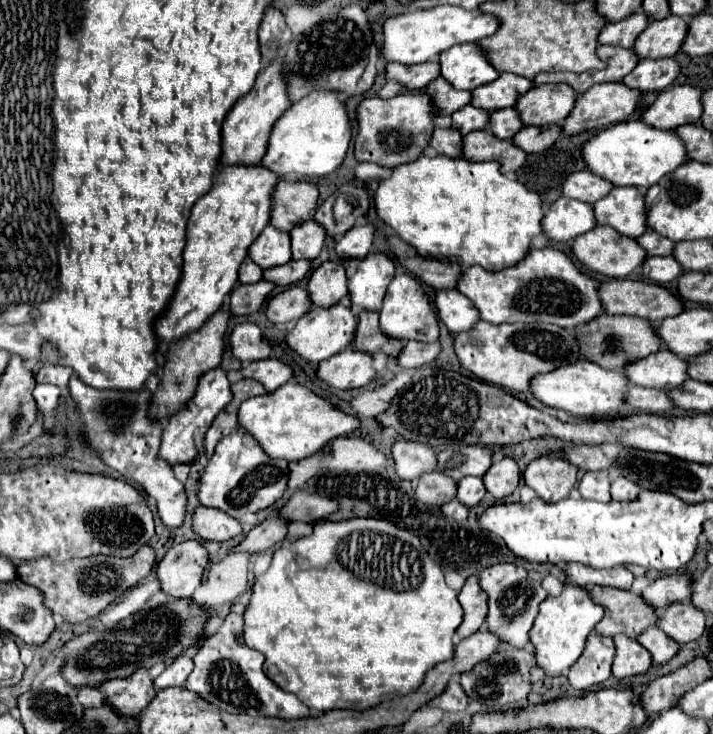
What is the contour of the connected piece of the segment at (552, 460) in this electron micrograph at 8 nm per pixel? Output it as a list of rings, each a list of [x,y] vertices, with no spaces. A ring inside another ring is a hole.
[[[538,457],[534,459],[526,471],[524,481],[530,489],[536,491],[546,503],[556,503],[568,497],[570,489],[578,481],[578,469],[574,469],[568,461],[560,457]]]

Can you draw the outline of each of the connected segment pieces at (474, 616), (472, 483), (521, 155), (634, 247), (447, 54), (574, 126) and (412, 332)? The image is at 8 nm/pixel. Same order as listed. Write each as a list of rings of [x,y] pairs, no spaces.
[[[476,575],[466,579],[466,585],[462,587],[458,599],[460,599],[460,605],[464,609],[464,621],[458,627],[458,633],[462,637],[468,637],[468,635],[476,633],[484,625],[486,611],[488,611],[488,597],[482,591]]]
[[[466,477],[458,481],[456,499],[466,507],[476,507],[484,495],[486,495],[486,489],[482,483],[482,477]]]
[[[472,131],[462,139],[462,157],[468,161],[498,161],[502,173],[514,173],[522,167],[526,153],[510,141],[496,139],[490,131]]]
[[[594,227],[590,229],[588,233],[582,233],[578,235],[574,241],[572,241],[572,255],[592,273],[598,273],[598,275],[604,275],[604,277],[614,277],[614,279],[620,279],[620,277],[626,277],[630,275],[634,269],[638,269],[646,257],[646,253],[642,251],[642,247],[638,247],[636,239],[630,239],[630,237],[622,237],[618,235],[612,227]]]
[[[466,43],[450,47],[450,51],[442,51],[438,63],[440,77],[444,77],[454,89],[472,91],[498,79],[498,71],[488,63],[482,51],[478,51],[476,43]]]
[[[624,83],[594,85],[576,99],[574,109],[562,123],[562,133],[576,135],[624,121],[636,109],[638,97],[640,91],[634,91]]]
[[[400,273],[392,279],[388,293],[384,297],[382,303],[382,311],[380,311],[380,327],[382,333],[398,339],[402,343],[406,341],[420,341],[420,343],[434,343],[438,339],[438,321],[436,321],[436,311],[430,305],[430,301],[426,299],[424,293],[424,285],[414,279],[414,275],[410,273]]]

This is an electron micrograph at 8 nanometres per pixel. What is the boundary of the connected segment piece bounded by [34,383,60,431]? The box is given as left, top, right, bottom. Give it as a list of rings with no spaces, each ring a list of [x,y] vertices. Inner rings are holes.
[[[38,383],[36,389],[34,389],[34,399],[38,403],[38,409],[44,413],[44,427],[50,431],[50,413],[54,411],[56,403],[58,403],[58,397],[60,397],[60,389],[54,387],[54,385],[48,385],[48,383]]]

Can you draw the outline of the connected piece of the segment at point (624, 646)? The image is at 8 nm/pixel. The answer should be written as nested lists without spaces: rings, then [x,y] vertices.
[[[616,635],[616,659],[612,665],[612,673],[616,677],[632,677],[632,675],[642,675],[648,671],[652,665],[652,657],[648,651],[636,641],[626,635]]]

